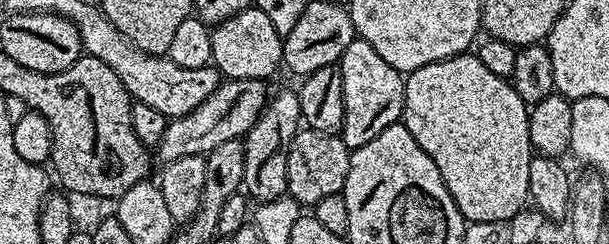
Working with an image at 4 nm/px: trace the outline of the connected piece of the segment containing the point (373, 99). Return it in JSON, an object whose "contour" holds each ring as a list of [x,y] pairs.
{"contour":[[[355,39],[346,46],[338,65],[342,74],[342,102],[344,117],[339,136],[349,150],[366,146],[373,138],[378,138],[386,126],[401,123],[404,114],[405,77],[397,68],[390,66],[370,42]]]}

